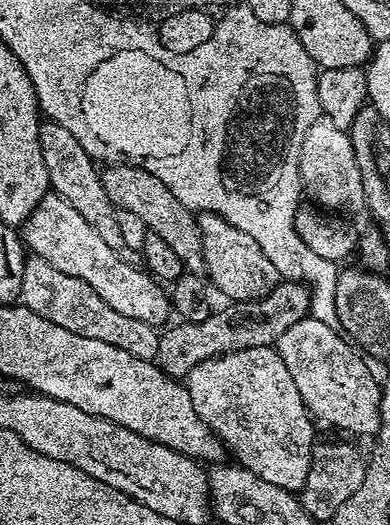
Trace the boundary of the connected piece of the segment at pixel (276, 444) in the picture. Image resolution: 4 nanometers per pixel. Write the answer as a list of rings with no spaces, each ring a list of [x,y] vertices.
[[[270,345],[224,353],[198,363],[188,372],[186,388],[194,411],[224,442],[235,464],[249,469],[258,479],[299,491],[312,466],[313,418],[294,387],[280,354]]]

